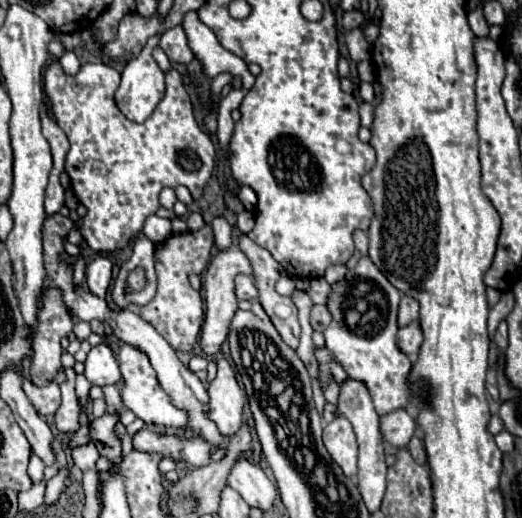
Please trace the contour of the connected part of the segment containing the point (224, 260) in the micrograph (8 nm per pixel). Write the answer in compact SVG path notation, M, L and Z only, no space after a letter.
M232 245L228 251L222 251L222 253L216 253L204 273L204 297L206 297L206 319L204 319L204 325L202 325L202 331L200 331L200 349L204 355L210 355L210 357L216 357L222 349L222 343L226 341L228 337L228 331L230 331L230 323L236 315L238 309L238 301L234 294L234 277L238 273L244 273L248 277L254 275L252 271L252 265L248 261L248 257L236 247Z

